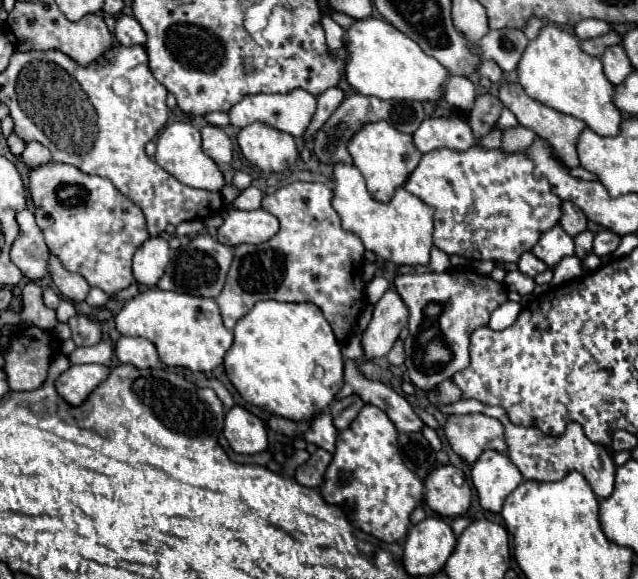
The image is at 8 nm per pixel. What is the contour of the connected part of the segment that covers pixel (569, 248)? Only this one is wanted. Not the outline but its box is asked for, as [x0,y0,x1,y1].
[530,226,574,268]

